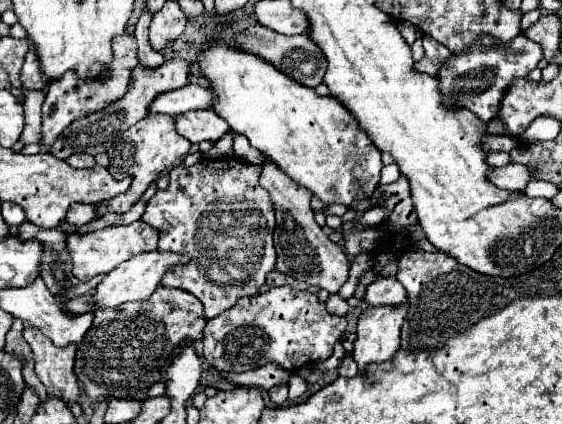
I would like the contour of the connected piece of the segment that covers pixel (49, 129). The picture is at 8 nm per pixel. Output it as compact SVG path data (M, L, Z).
M121 35L119 39L115 39L115 63L111 65L111 75L107 75L107 79L101 79L99 83L83 83L83 79L75 79L75 75L71 75L71 71L67 75L63 75L63 79L59 79L59 83L49 83L47 89L47 97L43 103L43 121L41 121L41 147L43 149L51 149L55 139L63 133L63 129L75 119L75 117L83 117L89 115L93 111L99 111L103 107L107 107L107 103L119 99L119 95L125 95L127 91L127 83L129 83L129 75L131 69L137 65L137 43L135 37L129 35Z

